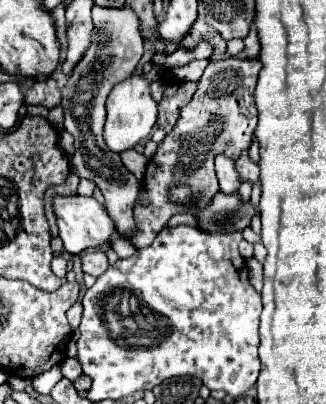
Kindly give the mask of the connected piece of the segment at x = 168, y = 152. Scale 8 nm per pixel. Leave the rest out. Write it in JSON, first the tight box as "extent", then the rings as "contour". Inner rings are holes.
{"extent":[123,58,259,250],"contour":[[[227,58],[209,62],[201,80],[197,82],[199,86],[191,102],[181,110],[177,124],[163,138],[157,148],[157,154],[147,164],[143,178],[145,190],[137,196],[137,204],[133,208],[137,230],[133,230],[131,238],[123,236],[125,240],[131,240],[135,248],[141,250],[149,246],[153,242],[153,236],[157,236],[167,226],[173,214],[197,214],[211,204],[213,196],[219,192],[213,166],[215,156],[225,154],[227,158],[237,160],[241,152],[245,152],[253,142],[253,130],[257,126],[257,108],[253,104],[253,92],[259,70],[259,60]],[[177,186],[189,188],[189,202],[171,200],[171,190]]]}

